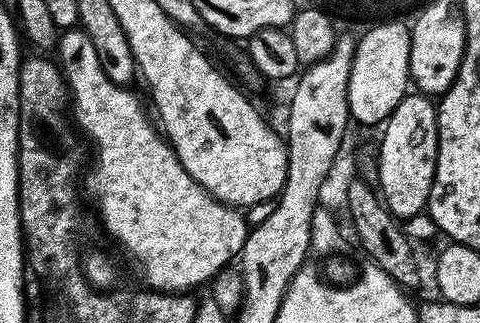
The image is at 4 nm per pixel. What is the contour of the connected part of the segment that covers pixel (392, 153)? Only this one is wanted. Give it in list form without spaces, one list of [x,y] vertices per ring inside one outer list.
[[[418,91],[408,92],[407,96],[401,99],[401,103],[397,103],[394,111],[387,116],[382,129],[383,137],[378,138],[380,147],[378,192],[387,210],[396,219],[415,217],[427,208],[427,200],[437,171],[439,111],[436,102],[428,94]]]

